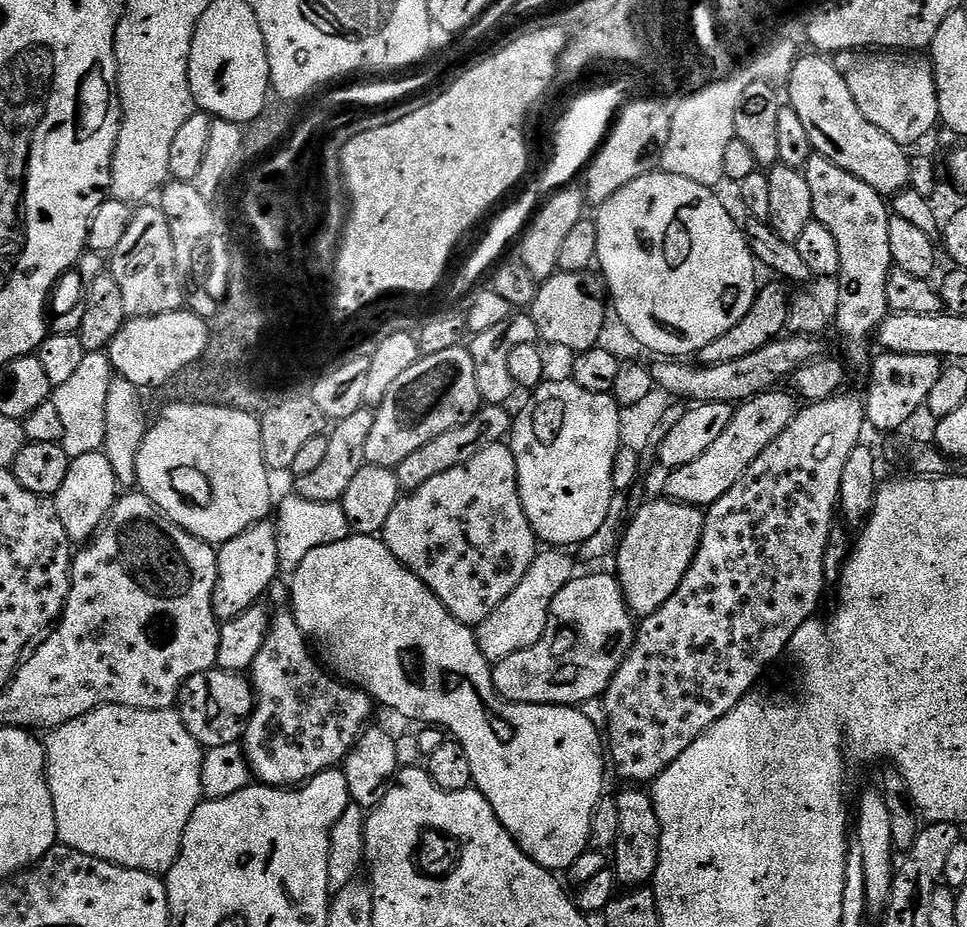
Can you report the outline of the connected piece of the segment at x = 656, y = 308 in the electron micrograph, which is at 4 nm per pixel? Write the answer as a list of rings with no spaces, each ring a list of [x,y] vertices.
[[[652,170],[643,176],[639,176],[630,186],[622,186],[612,197],[604,204],[599,205],[598,214],[595,213],[596,221],[596,241],[598,250],[596,251],[596,264],[598,268],[604,271],[602,275],[603,283],[606,285],[607,295],[610,297],[610,304],[616,307],[616,316],[624,323],[624,328],[641,344],[644,348],[649,348],[652,352],[657,352],[660,358],[692,358],[695,357],[710,342],[722,338],[750,310],[758,291],[756,284],[756,272],[758,265],[756,259],[752,256],[752,251],[748,245],[748,239],[745,238],[741,225],[736,225],[734,217],[728,213],[728,208],[715,196],[716,193],[711,187],[699,185],[698,182],[692,182],[689,178],[678,177],[677,174],[670,174],[661,170]]]

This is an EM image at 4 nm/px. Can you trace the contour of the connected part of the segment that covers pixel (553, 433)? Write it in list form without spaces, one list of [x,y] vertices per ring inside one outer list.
[[[572,379],[564,382],[543,383],[531,393],[531,396],[533,402],[540,405],[537,408],[524,408],[520,413],[517,411],[510,433],[510,447],[518,470],[518,490],[520,491],[522,510],[526,510],[526,518],[534,530],[537,541],[544,543],[545,540],[548,543],[545,545],[555,546],[560,550],[568,550],[571,549],[571,544],[579,546],[586,542],[588,538],[593,537],[598,528],[606,521],[606,516],[610,511],[610,502],[614,495],[612,491],[614,458],[622,447],[622,440],[620,440],[620,415],[622,415],[622,409],[617,404],[615,396],[611,394],[594,394],[590,390],[582,390],[582,386],[578,386]]]

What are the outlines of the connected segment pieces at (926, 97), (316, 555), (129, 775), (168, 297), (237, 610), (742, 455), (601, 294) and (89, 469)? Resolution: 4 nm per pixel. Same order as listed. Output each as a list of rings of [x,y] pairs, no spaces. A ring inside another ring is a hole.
[[[857,50],[854,52],[835,53],[834,63],[838,74],[846,82],[854,102],[858,102],[858,110],[866,114],[866,122],[878,126],[882,134],[890,134],[894,142],[911,146],[919,142],[923,136],[932,132],[932,127],[940,124],[940,107],[938,106],[938,90],[936,89],[936,70],[931,59],[924,60],[920,54],[909,54],[899,50]]]
[[[350,534],[342,542],[334,542],[330,546],[318,546],[311,554],[306,554],[302,566],[298,566],[290,576],[290,607],[298,626],[317,649],[324,651],[323,659],[327,667],[339,679],[363,690],[372,697],[377,705],[385,704],[392,712],[405,716],[408,720],[421,720],[424,726],[439,726],[450,733],[451,739],[457,740],[466,750],[466,758],[470,762],[472,783],[477,792],[482,793],[486,802],[498,814],[498,822],[516,840],[519,848],[538,866],[548,869],[553,874],[563,873],[583,852],[589,851],[590,818],[592,811],[598,806],[600,797],[605,795],[604,760],[606,764],[606,744],[602,732],[596,729],[593,717],[587,711],[566,704],[509,704],[496,692],[493,665],[482,662],[480,647],[476,641],[475,631],[467,624],[460,624],[438,602],[438,598],[425,586],[409,568],[398,562],[394,554],[384,545],[383,539],[376,536],[358,536]]]
[[[104,704],[100,708],[90,710],[62,726],[51,729],[47,733],[48,740],[43,741],[44,767],[48,774],[48,789],[54,802],[54,818],[56,819],[56,839],[59,843],[70,846],[82,854],[90,854],[94,858],[102,858],[111,864],[117,864],[123,868],[133,868],[143,872],[155,872],[166,874],[174,866],[174,862],[180,857],[182,846],[182,834],[186,834],[186,826],[194,814],[194,810],[202,802],[202,766],[205,749],[186,730],[179,711],[163,708],[162,710],[142,710],[130,706],[118,706],[117,704]]]
[[[148,206],[135,209],[132,221],[126,226],[126,234],[122,234],[122,242],[118,242],[118,246],[110,254],[110,275],[122,289],[122,298],[129,318],[170,314],[179,312],[185,307],[186,288],[180,285],[182,268],[175,264],[174,240],[170,234],[170,223],[167,222],[166,214],[159,206],[144,207]]]
[[[271,519],[263,520],[238,534],[238,538],[230,538],[230,542],[219,545],[216,565],[218,574],[214,586],[214,614],[217,620],[223,622],[238,618],[242,610],[261,603],[267,597],[271,584],[277,583],[281,570],[275,523]]]
[[[780,391],[763,392],[739,405],[733,411],[730,426],[722,430],[722,435],[715,440],[714,446],[710,446],[710,450],[702,454],[702,458],[694,458],[694,462],[686,462],[686,466],[667,473],[663,495],[680,504],[695,504],[701,510],[718,502],[718,498],[722,498],[722,494],[726,494],[726,490],[730,490],[730,486],[746,474],[750,462],[754,462],[754,458],[758,458],[758,454],[762,454],[762,450],[766,450],[766,446],[770,446],[770,442],[774,442],[774,438],[778,438],[778,434],[782,434],[782,430],[786,430],[795,418],[798,404],[793,393]]]
[[[557,271],[556,275],[549,278],[549,280],[543,281],[536,289],[536,297],[534,298],[534,302],[530,306],[530,315],[532,321],[534,322],[534,326],[540,331],[540,340],[543,343],[548,344],[557,344],[560,348],[569,348],[572,351],[572,354],[579,354],[581,352],[585,352],[586,350],[590,350],[591,348],[597,347],[601,343],[600,335],[604,332],[604,304],[606,308],[606,292],[602,287],[601,281],[599,279],[596,280],[592,277],[592,274],[588,272],[561,272]]]
[[[103,451],[72,458],[66,470],[66,479],[62,481],[54,499],[58,518],[62,518],[62,526],[66,526],[66,534],[72,539],[73,545],[87,544],[96,535],[97,528],[107,520],[109,510],[118,499],[114,469]]]

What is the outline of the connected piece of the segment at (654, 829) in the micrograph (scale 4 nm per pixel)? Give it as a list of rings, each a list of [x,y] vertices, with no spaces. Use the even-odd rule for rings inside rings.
[[[624,786],[620,793],[615,793],[614,799],[618,806],[618,838],[610,856],[614,861],[616,883],[624,890],[642,888],[651,881],[658,870],[660,853],[658,814],[654,810],[651,795],[643,787]]]

